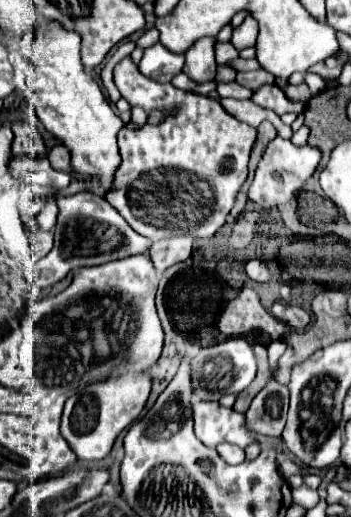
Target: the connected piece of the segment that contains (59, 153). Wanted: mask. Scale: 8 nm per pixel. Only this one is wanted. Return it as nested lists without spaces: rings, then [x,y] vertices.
[[[56,145],[56,147],[50,151],[48,159],[50,159],[50,163],[52,163],[54,169],[70,173],[70,153],[68,153],[68,149],[66,149],[64,145]]]

